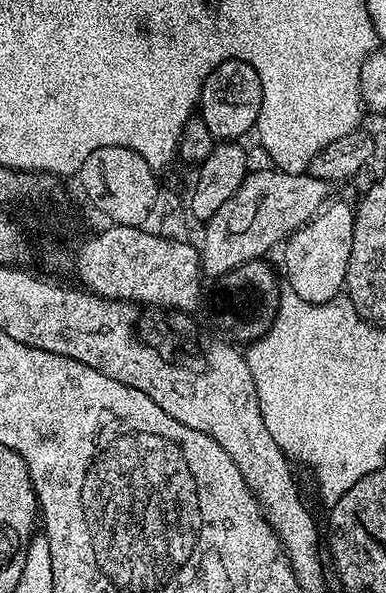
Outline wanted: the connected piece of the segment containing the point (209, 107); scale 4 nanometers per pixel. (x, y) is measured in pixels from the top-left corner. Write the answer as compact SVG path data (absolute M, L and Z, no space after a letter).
M226 60L221 62L205 78L203 89L197 105L198 115L202 116L209 134L219 142L235 142L247 131L254 129L259 123L261 110L261 78L257 78L257 70L249 66L249 62Z

